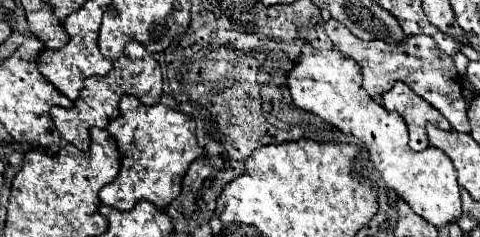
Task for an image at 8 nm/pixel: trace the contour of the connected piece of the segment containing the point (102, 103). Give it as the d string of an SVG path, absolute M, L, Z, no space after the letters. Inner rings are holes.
M132 40L124 46L122 56L112 64L112 70L106 76L90 76L84 80L84 88L80 90L78 100L74 100L72 108L52 108L52 120L60 136L78 146L80 150L90 148L90 128L106 128L112 118L118 114L118 104L124 94L140 98L144 104L156 104L162 96L162 72L158 62L152 58L154 52L148 52L142 44ZM120 59L120 60L119 60Z

